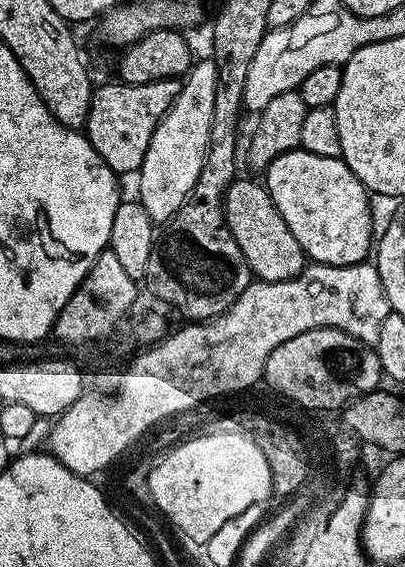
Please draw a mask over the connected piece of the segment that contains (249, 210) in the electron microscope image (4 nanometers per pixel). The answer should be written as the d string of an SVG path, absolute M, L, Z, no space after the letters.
M237 178L225 195L225 221L237 246L244 254L251 274L259 281L284 282L298 277L306 266L306 256L296 237L288 230L283 216L276 211L263 184Z

